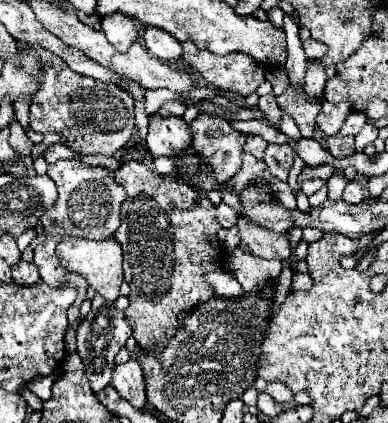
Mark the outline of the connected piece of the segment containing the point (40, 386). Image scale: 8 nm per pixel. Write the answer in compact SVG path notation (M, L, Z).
M40 377L40 379L32 379L32 383L28 383L28 389L32 393L36 393L42 401L48 401L50 399L50 387L52 387L54 379L52 377Z

